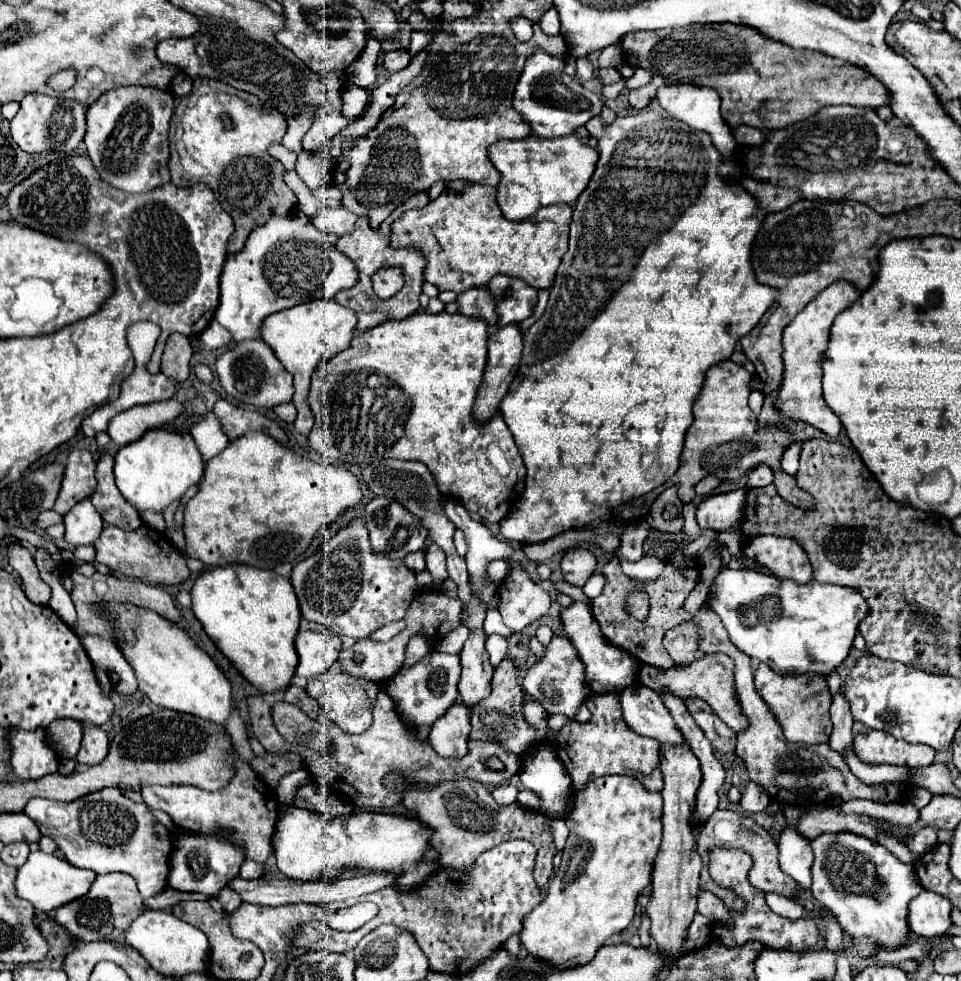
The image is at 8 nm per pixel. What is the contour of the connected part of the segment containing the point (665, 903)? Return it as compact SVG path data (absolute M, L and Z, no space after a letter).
M662 745L660 747L660 769L664 775L664 837L662 845L658 851L658 857L654 861L652 869L652 899L648 903L648 917L652 921L650 933L658 945L660 951L664 953L680 953L684 939L686 939L686 929L692 923L692 917L696 913L696 895L698 895L698 877L700 877L700 855L696 851L694 835L690 829L690 819L692 811L696 805L696 791L702 781L700 773L700 763L696 755L692 753L690 747L670 747Z

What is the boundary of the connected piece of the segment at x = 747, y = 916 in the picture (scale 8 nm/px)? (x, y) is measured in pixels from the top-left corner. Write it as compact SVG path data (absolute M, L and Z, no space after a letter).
M746 887L738 889L738 891L742 891L738 895L748 895L746 897L748 905L746 905L746 909L742 913L732 911L734 929L722 929L722 927L714 925L714 939L718 943L724 943L726 947L738 947L738 945L744 945L748 941L760 941L762 945L766 945L770 949L786 949L786 951L804 951L804 949L812 949L816 945L820 933L818 933L818 927L816 927L814 919L790 921L790 919L780 917L774 911L770 911L762 891L754 889L754 893L746 893Z

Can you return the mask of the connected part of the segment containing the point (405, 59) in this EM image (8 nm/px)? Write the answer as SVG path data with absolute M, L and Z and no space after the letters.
M396 49L396 51L390 51L384 55L384 67L390 73L402 71L404 67L408 67L408 63L410 63L410 55L406 49Z

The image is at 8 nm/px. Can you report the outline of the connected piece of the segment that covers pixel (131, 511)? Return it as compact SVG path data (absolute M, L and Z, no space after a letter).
M104 453L96 465L98 489L90 497L90 501L108 525L116 525L118 529L124 531L134 531L142 525L140 513L128 501L124 501L122 493L114 483L112 467L114 467L114 459L108 453Z

